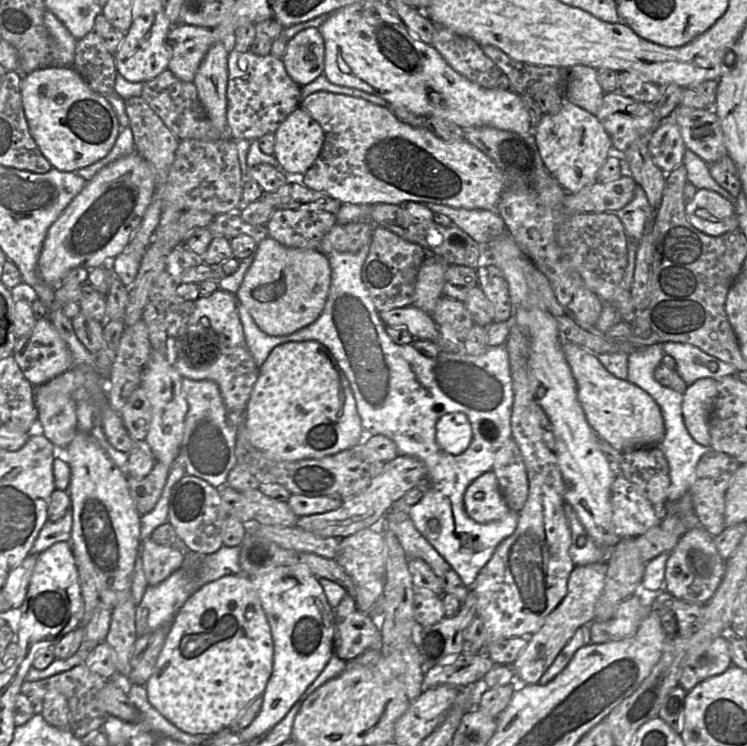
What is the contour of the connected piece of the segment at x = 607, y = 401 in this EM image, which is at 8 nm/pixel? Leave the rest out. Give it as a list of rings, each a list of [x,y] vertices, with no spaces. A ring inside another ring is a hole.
[[[563,340],[562,350],[577,386],[577,397],[591,428],[616,450],[626,452],[659,445],[665,435],[661,409],[655,400],[635,384],[608,372],[595,354]]]

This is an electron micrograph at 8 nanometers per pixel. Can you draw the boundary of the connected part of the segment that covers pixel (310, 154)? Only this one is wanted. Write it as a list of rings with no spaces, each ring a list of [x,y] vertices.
[[[297,107],[274,132],[273,157],[284,173],[304,175],[319,156],[324,143],[320,125]]]

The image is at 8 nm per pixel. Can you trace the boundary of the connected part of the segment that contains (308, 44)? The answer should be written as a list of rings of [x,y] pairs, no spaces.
[[[319,30],[298,32],[287,42],[281,60],[288,76],[300,87],[314,81],[324,69],[324,41]]]

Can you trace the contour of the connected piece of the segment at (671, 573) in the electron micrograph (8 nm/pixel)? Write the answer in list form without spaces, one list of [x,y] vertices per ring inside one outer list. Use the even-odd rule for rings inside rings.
[[[703,527],[692,528],[687,530],[670,553],[664,588],[679,600],[706,605],[720,586],[725,571],[726,561],[719,555],[713,536]]]

